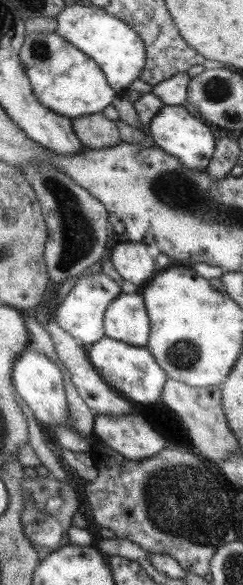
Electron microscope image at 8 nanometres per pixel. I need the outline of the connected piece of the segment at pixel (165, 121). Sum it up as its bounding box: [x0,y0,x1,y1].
[144,105,216,170]

